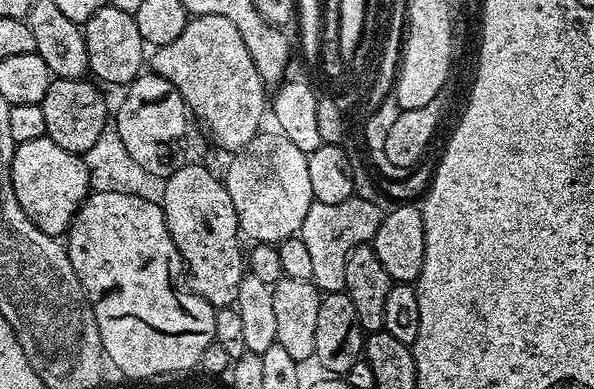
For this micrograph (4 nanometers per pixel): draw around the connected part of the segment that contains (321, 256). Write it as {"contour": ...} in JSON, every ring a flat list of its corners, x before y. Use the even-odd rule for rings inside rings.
{"contour":[[359,197,338,201,338,205,322,205,313,201,298,234,309,250,309,258,313,265,311,280,322,293,344,291,346,261,349,254,355,247,365,246,371,242,383,216,383,212,370,200]]}

